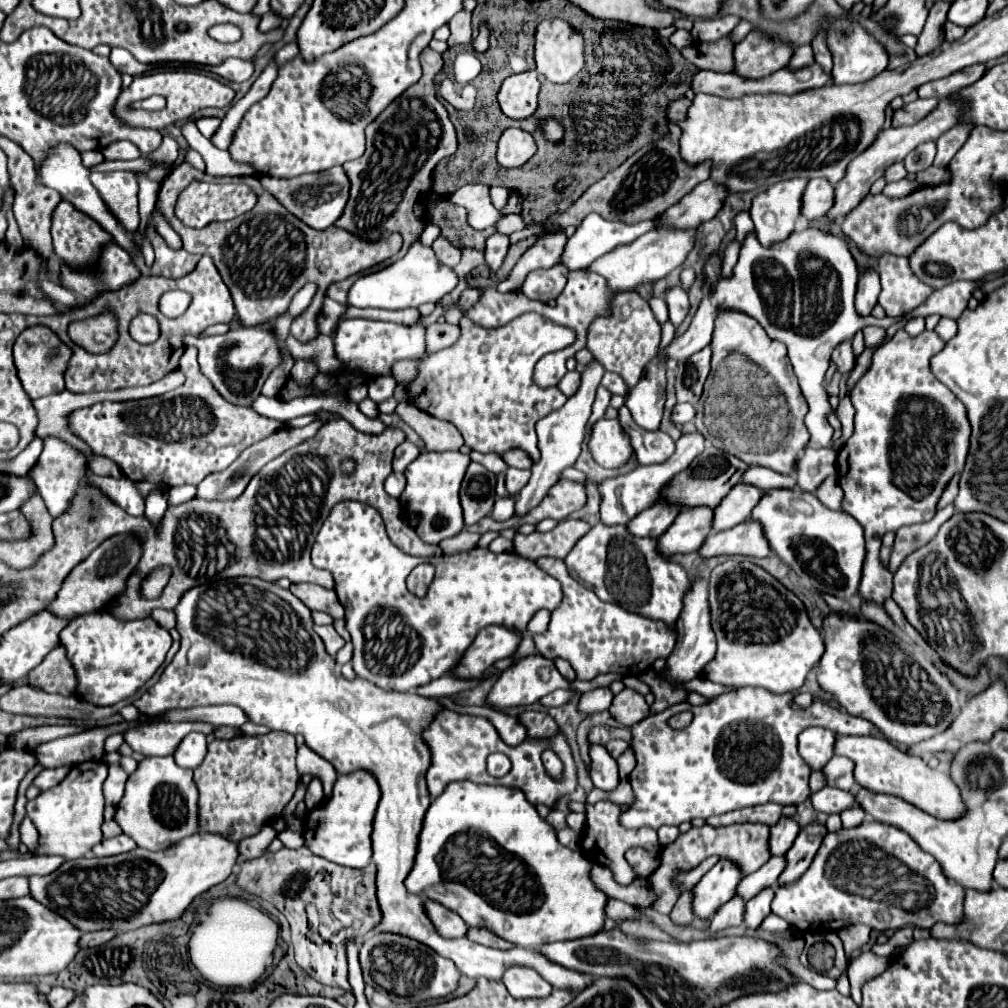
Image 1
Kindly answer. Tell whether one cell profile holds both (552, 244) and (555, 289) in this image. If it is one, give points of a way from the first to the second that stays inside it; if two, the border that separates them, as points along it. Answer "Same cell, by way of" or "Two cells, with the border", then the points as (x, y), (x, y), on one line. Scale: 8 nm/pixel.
Two cells, with the border (520, 290), (530, 273), (537, 272), (538, 269), (551, 269), (554, 265), (559, 264)

